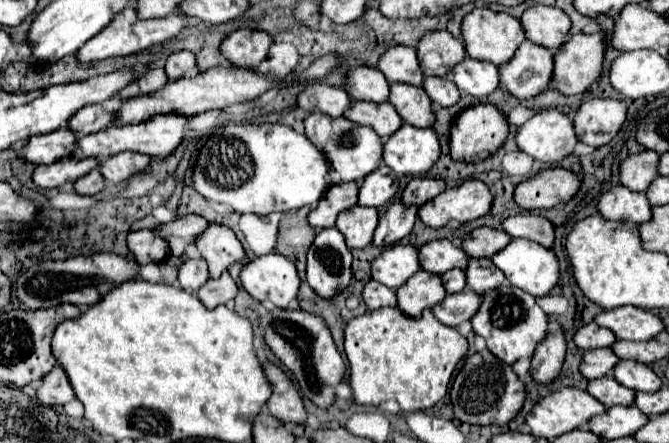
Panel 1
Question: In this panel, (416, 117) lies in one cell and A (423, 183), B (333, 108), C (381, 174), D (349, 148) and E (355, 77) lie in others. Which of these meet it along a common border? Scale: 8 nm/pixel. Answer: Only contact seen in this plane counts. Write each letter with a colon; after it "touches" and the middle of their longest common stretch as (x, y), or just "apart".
A: apart
B: apart
C: apart
D: apart
E: touches (388, 91)

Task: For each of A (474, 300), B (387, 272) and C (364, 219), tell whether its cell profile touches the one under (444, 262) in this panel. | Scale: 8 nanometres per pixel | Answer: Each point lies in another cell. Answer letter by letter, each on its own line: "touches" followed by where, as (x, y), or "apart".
A: apart
B: touches (417, 259)
C: apart

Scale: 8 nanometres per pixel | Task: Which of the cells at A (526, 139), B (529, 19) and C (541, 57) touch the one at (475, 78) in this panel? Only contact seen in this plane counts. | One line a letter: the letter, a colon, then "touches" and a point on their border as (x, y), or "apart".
A: apart
B: apart
C: touches (498, 75)

